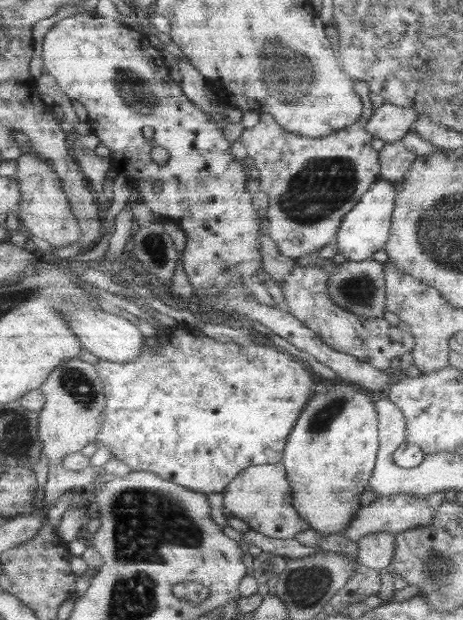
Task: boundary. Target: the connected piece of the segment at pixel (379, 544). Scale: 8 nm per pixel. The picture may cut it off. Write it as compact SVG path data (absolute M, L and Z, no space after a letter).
M373 533L360 543L359 560L367 567L385 570L391 569L397 552L397 539L393 533Z

